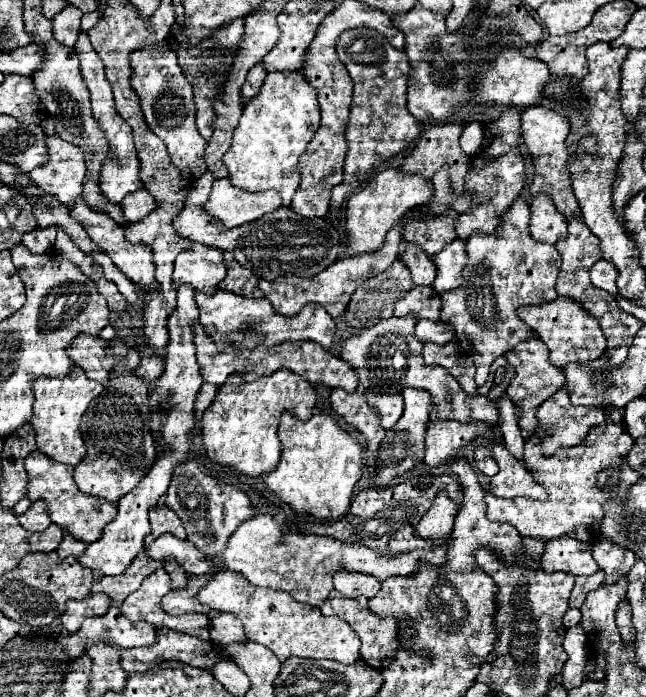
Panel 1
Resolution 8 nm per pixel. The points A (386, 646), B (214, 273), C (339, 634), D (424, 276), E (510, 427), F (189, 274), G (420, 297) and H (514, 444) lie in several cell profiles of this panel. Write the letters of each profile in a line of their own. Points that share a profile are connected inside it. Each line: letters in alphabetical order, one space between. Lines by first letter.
A
B F
C
D
E H
G

